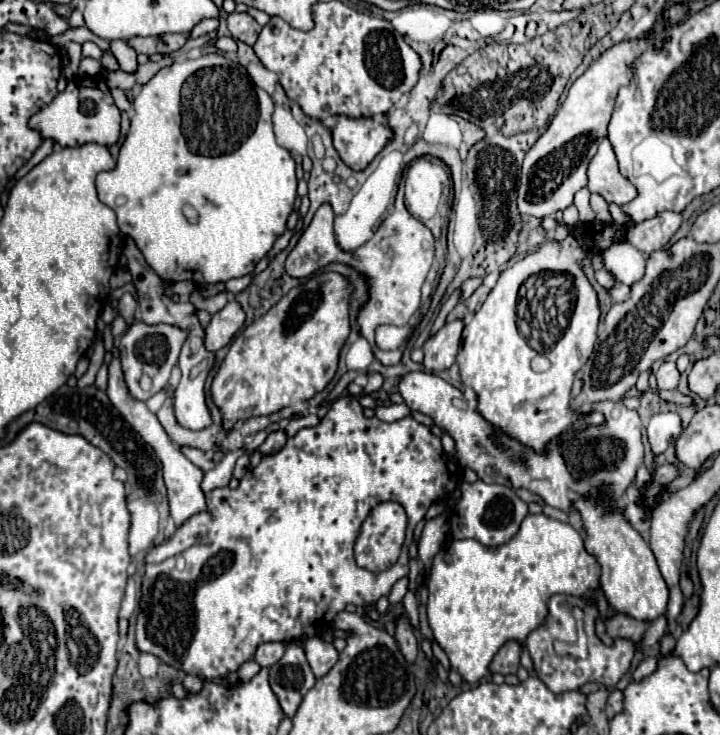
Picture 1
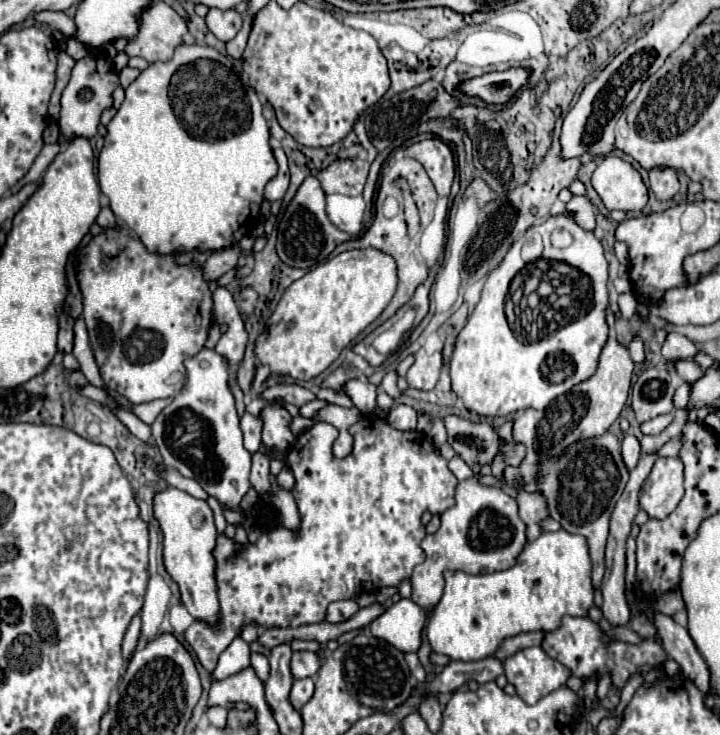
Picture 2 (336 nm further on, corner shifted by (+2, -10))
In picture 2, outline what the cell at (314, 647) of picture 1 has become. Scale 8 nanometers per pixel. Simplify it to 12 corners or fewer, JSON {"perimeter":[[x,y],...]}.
{"perimeter":[[312,678],[296,680],[290,704],[300,710],[314,694]]}

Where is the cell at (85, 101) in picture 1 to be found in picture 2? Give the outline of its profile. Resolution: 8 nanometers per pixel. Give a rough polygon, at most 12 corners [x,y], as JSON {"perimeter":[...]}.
{"perimeter":[[100,50],[76,62],[60,132],[94,138],[118,72]]}

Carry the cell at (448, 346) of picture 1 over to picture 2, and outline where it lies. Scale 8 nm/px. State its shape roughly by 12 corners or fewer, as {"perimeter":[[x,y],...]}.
{"perimeter":[[414,354],[406,380],[432,390],[442,370],[442,354]]}

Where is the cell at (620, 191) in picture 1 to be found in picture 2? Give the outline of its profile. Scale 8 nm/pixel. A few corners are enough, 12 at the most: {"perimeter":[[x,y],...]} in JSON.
{"perimeter":[[608,156],[592,176],[608,210],[642,210],[648,188],[626,160]]}

